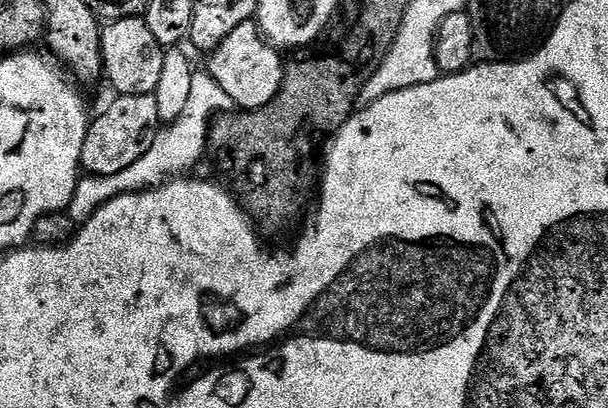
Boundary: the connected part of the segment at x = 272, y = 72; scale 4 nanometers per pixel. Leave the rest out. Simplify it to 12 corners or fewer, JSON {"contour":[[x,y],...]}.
{"contour":[[237,25],[205,67],[236,108],[283,90],[282,54],[258,26]]}

